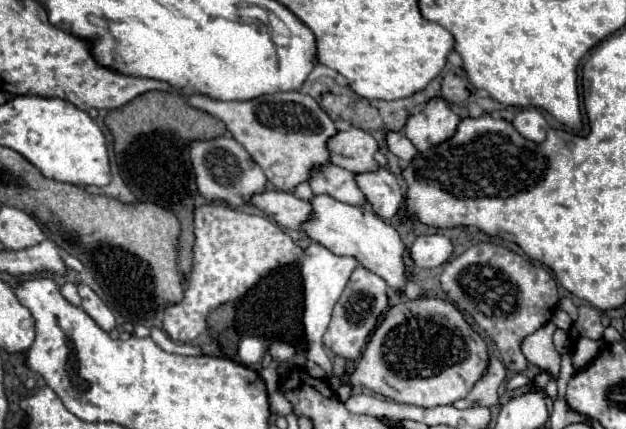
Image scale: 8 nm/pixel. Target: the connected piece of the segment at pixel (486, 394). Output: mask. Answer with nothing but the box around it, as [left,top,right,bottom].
[454,354,506,408]

